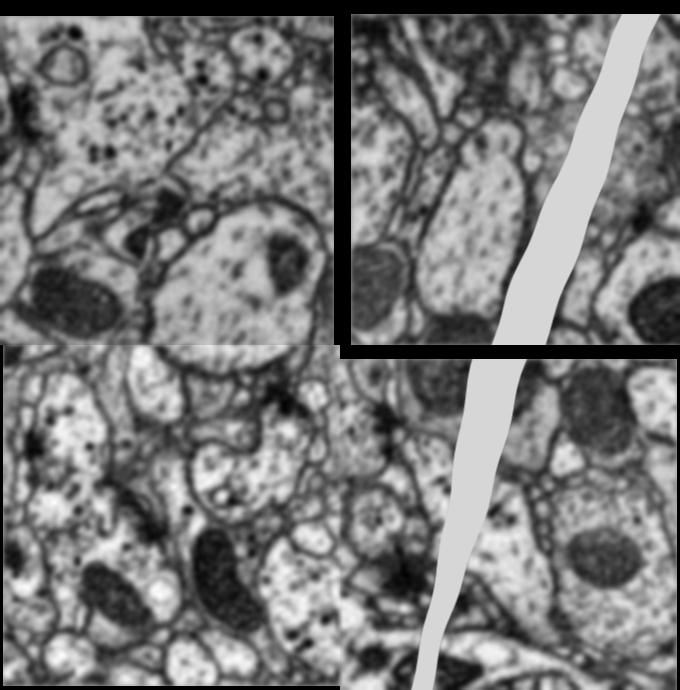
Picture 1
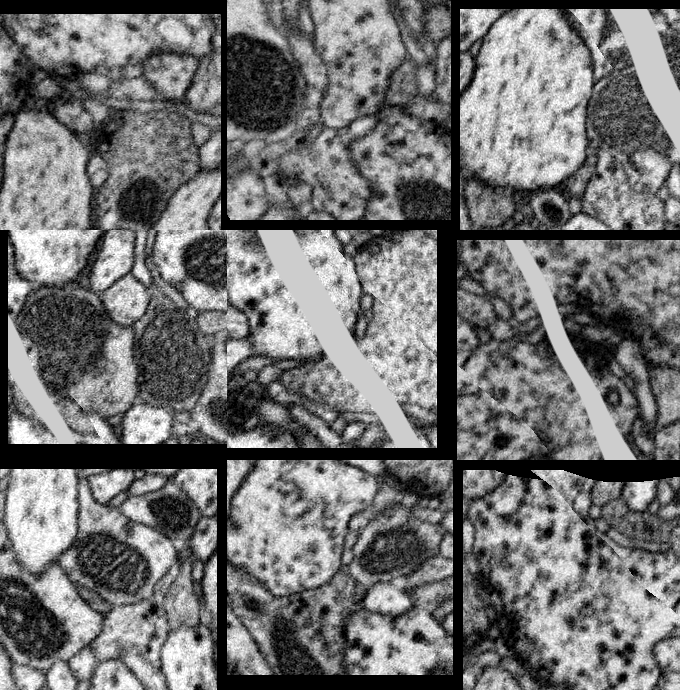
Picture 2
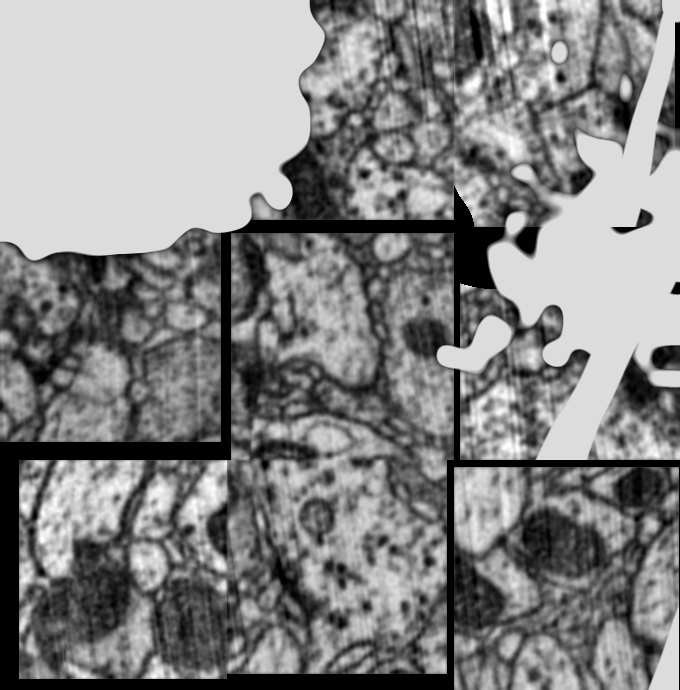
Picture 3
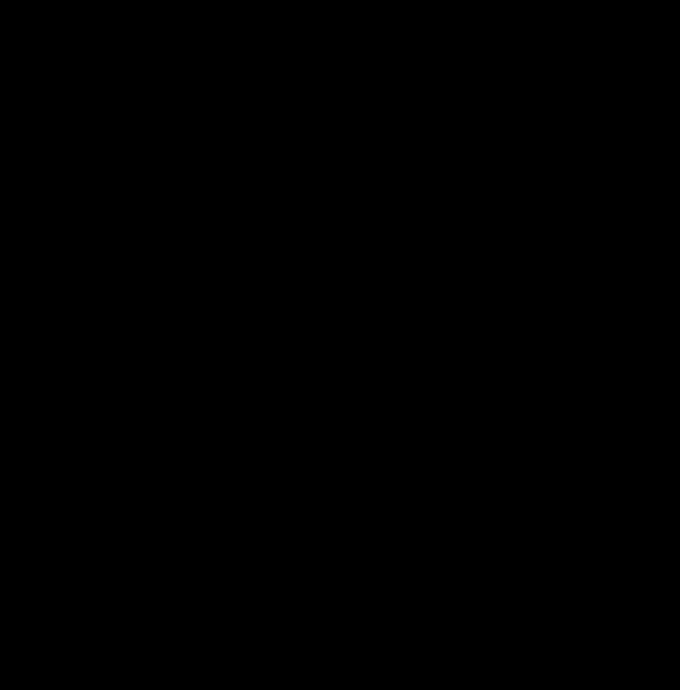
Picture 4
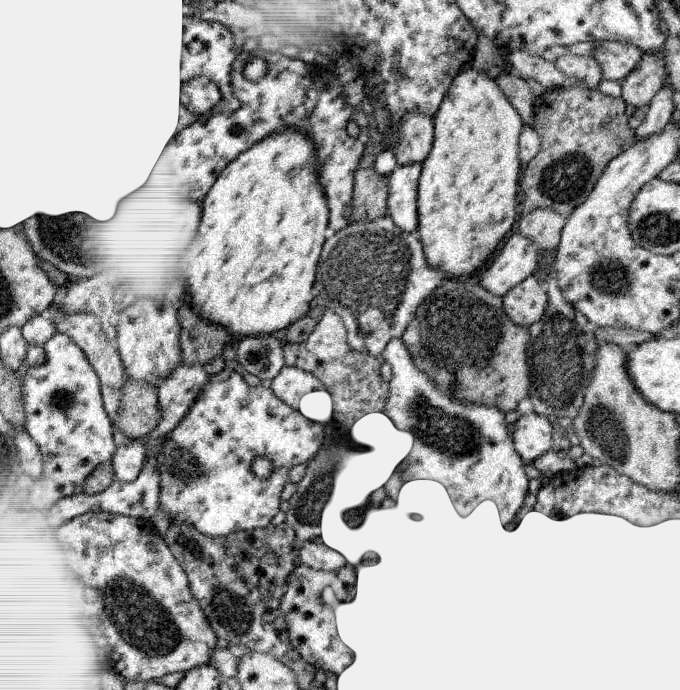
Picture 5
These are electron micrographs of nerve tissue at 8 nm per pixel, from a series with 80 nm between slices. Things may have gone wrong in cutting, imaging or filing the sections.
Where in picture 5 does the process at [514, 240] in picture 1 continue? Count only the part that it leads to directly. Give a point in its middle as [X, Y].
[468, 193]

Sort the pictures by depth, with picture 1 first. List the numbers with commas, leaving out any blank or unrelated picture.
1, 3, 2, 5

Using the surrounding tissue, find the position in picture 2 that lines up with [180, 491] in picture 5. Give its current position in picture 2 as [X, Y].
[239, 556]

